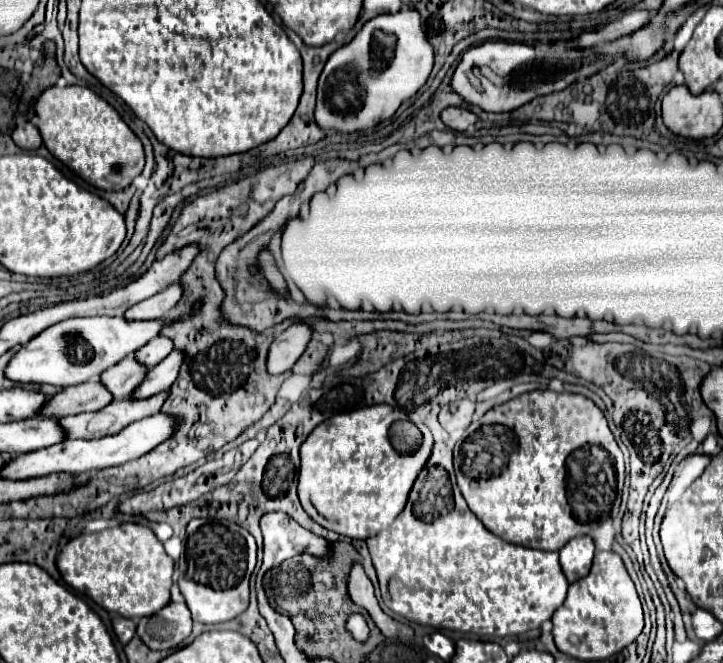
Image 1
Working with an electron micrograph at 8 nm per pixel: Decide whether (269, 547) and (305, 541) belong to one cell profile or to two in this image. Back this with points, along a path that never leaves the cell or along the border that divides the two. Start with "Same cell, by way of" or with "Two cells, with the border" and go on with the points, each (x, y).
Same cell, by way of (278, 533)

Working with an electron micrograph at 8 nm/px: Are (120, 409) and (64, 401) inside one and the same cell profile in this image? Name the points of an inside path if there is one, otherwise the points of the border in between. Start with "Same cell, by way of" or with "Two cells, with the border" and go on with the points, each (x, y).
Two cells, with the border (58, 420), (64, 418), (65, 416), (101, 410), (101, 408), (104, 408), (105, 406), (107, 406), (107, 404), (110, 404), (114, 400), (114, 398)

